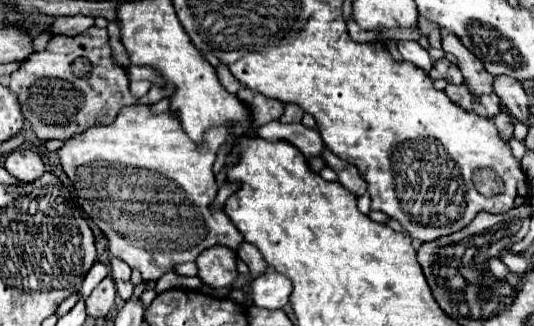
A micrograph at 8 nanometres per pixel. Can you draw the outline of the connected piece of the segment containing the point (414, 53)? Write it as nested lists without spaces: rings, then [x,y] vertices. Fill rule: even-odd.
[[[415,40],[397,42],[397,50],[401,52],[403,60],[409,60],[409,62],[413,62],[417,68],[421,68],[421,70],[425,70],[425,72],[431,72],[433,60],[431,60],[431,56],[427,54],[427,50],[421,48],[419,42],[415,42]]]

